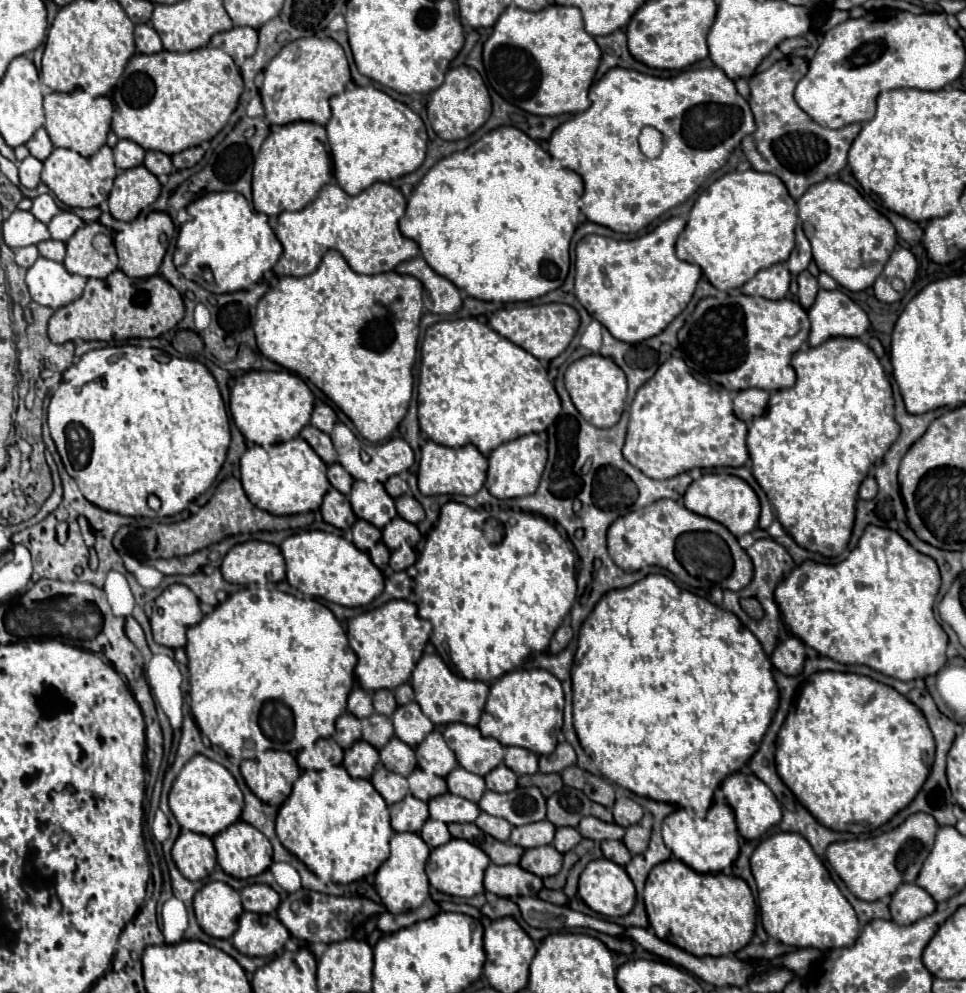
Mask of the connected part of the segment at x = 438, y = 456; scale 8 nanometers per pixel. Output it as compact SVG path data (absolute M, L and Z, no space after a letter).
M430 440L422 448L422 458L418 466L418 488L424 496L438 496L438 494L474 496L484 486L486 470L488 460L476 446L468 444L460 448L448 448Z

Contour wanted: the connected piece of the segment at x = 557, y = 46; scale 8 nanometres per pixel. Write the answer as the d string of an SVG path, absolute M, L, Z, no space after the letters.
M550 4L540 12L528 12L510 6L498 18L494 32L484 42L484 68L490 86L510 104L536 116L558 116L584 112L590 106L588 88L594 80L600 62L600 48L594 38L584 30L582 14L574 6Z

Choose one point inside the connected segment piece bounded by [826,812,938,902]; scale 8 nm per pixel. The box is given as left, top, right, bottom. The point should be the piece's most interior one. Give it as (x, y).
(874, 868)

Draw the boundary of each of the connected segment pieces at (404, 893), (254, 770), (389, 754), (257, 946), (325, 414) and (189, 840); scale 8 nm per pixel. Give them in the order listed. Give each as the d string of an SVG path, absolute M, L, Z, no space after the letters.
M394 834L390 840L392 852L390 858L380 866L380 870L375 874L375 888L382 898L382 904L388 912L392 914L406 914L422 906L422 902L430 896L430 884L428 876L424 872L426 860L430 854L430 848L426 842L420 838L420 834Z
M268 750L256 760L244 760L240 772L252 794L270 806L280 806L300 776L296 758L282 750Z
M396 736L380 750L380 762L396 774L408 776L414 768L416 768L416 754L414 750L404 744L402 740L398 740Z
M244 912L232 944L246 956L270 956L280 952L288 938L290 932L276 916Z
M320 404L320 406L314 408L314 412L312 412L312 422L310 422L310 424L312 424L314 428L330 434L330 430L332 430L334 424L336 424L336 414L334 414L334 410L332 410L328 404Z
M182 832L174 846L172 858L184 878L202 880L206 878L216 866L216 850L210 836L196 834L196 832Z

